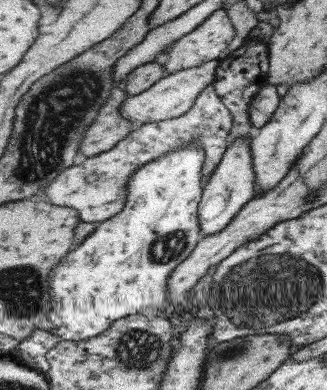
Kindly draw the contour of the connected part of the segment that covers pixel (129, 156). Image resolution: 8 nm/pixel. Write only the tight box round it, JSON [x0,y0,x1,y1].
[44,82,234,224]

